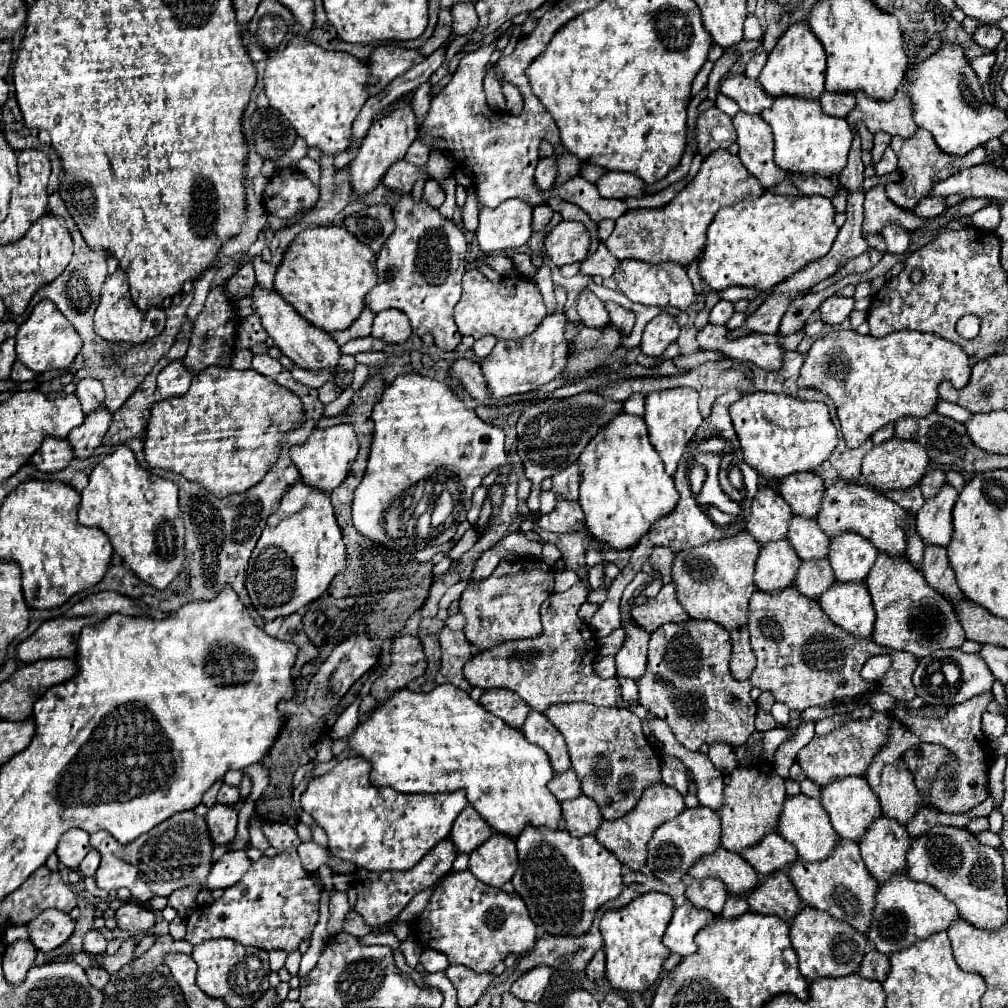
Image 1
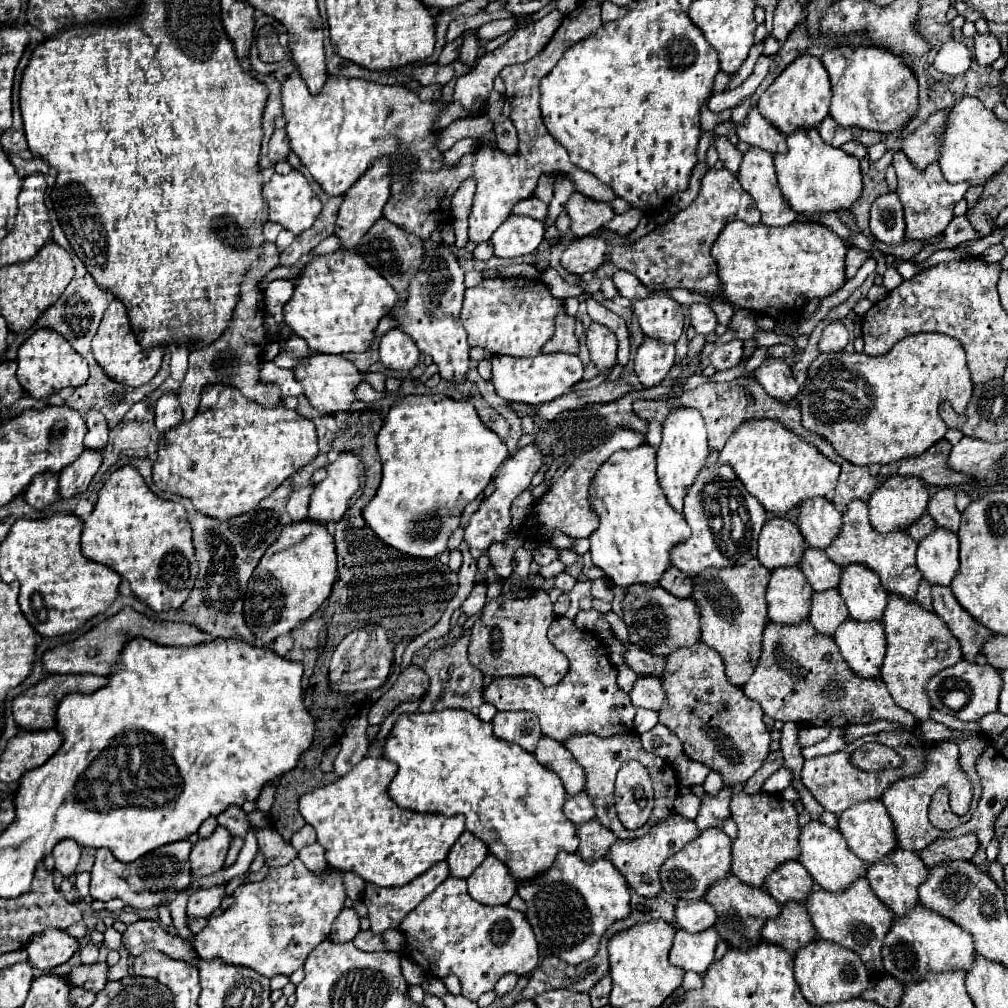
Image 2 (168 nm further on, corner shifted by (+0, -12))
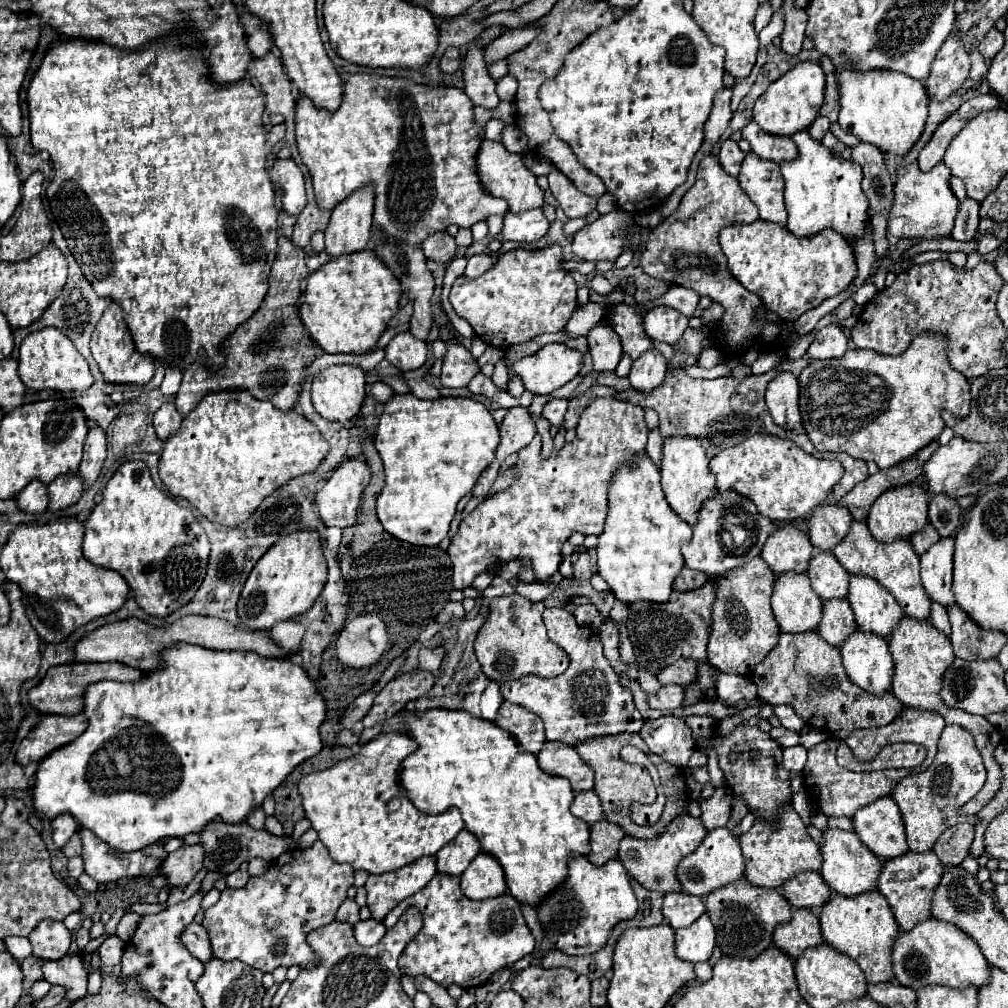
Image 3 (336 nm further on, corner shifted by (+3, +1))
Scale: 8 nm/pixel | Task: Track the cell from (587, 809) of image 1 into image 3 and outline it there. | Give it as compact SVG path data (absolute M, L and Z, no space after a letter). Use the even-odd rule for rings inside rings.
M600 821L598 825L592 825L592 837L590 837L592 851L588 855L588 861L594 865L606 865L608 861L616 859L622 837L626 837L622 827L610 821Z

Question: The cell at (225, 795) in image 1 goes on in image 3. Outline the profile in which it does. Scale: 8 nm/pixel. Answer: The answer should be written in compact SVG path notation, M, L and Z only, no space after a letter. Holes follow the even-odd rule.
M246 823L246 825L210 825L210 829L206 829L206 833L202 833L202 837L200 837L200 845L206 851L204 869L206 871L220 871L222 875L230 875L244 861L248 861L252 857L262 857L268 863L276 861L282 853L294 849L296 841L292 837L274 837L272 833L268 833L264 829L256 831Z

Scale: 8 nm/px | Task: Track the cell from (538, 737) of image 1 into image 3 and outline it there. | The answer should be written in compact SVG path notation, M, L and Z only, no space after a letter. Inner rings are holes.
M548 741L538 755L538 765L550 775L566 777L576 793L590 791L594 787L594 771L580 759L576 749L570 749L570 745Z

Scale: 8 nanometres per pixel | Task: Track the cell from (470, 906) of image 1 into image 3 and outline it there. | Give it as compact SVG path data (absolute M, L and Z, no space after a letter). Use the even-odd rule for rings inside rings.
M438 873L422 891L398 903L382 923L388 929L394 927L410 905L422 909L424 927L418 933L418 939L414 939L400 955L398 967L402 975L426 975L446 989L450 985L472 989L484 985L498 969L510 967L534 951L534 937L522 917L520 903L508 893L484 901L470 901L460 891L460 877Z

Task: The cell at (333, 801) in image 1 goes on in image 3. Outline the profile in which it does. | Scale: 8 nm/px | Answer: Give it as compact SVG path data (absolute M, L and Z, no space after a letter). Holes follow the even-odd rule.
M382 733L374 741L360 747L360 751L336 763L334 767L318 773L304 775L298 783L298 791L302 795L302 805L306 809L306 817L318 833L318 839L328 847L330 857L338 863L350 863L356 871L364 869L374 875L382 875L388 871L396 871L424 855L436 855L446 843L450 843L462 829L464 821L458 809L448 809L438 817L420 813L404 789L400 787L400 763L418 749L418 743L408 733Z

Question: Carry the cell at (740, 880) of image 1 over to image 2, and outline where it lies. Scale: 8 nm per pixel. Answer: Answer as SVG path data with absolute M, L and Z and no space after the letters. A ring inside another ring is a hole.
M727 874L719 882L711 884L705 894L705 900L713 904L717 912L715 930L719 932L721 938L729 942L729 946L735 946L735 948L747 948L749 944L757 944L761 938L763 922L779 914L779 904L771 898L771 894L767 894L763 888L755 888L751 884L741 882L733 874Z

